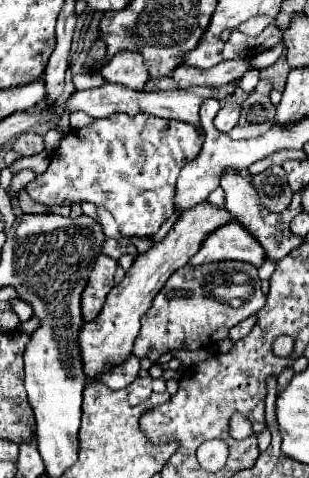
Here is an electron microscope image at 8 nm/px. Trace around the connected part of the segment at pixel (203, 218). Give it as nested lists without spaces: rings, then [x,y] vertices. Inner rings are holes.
[[[209,203],[195,205],[181,215],[181,219],[173,225],[173,229],[167,233],[163,241],[155,243],[147,253],[137,257],[137,261],[125,273],[125,279],[107,295],[107,301],[101,313],[97,315],[97,319],[93,319],[91,323],[85,323],[81,329],[79,345],[81,345],[83,367],[89,379],[95,379],[105,365],[123,363],[127,359],[127,355],[133,349],[133,341],[139,335],[139,319],[147,313],[155,295],[165,285],[165,281],[171,277],[171,273],[187,265],[191,255],[197,253],[201,241],[211,231],[215,231],[217,227],[229,221],[233,221],[233,217],[229,215],[227,209],[217,209]]]

